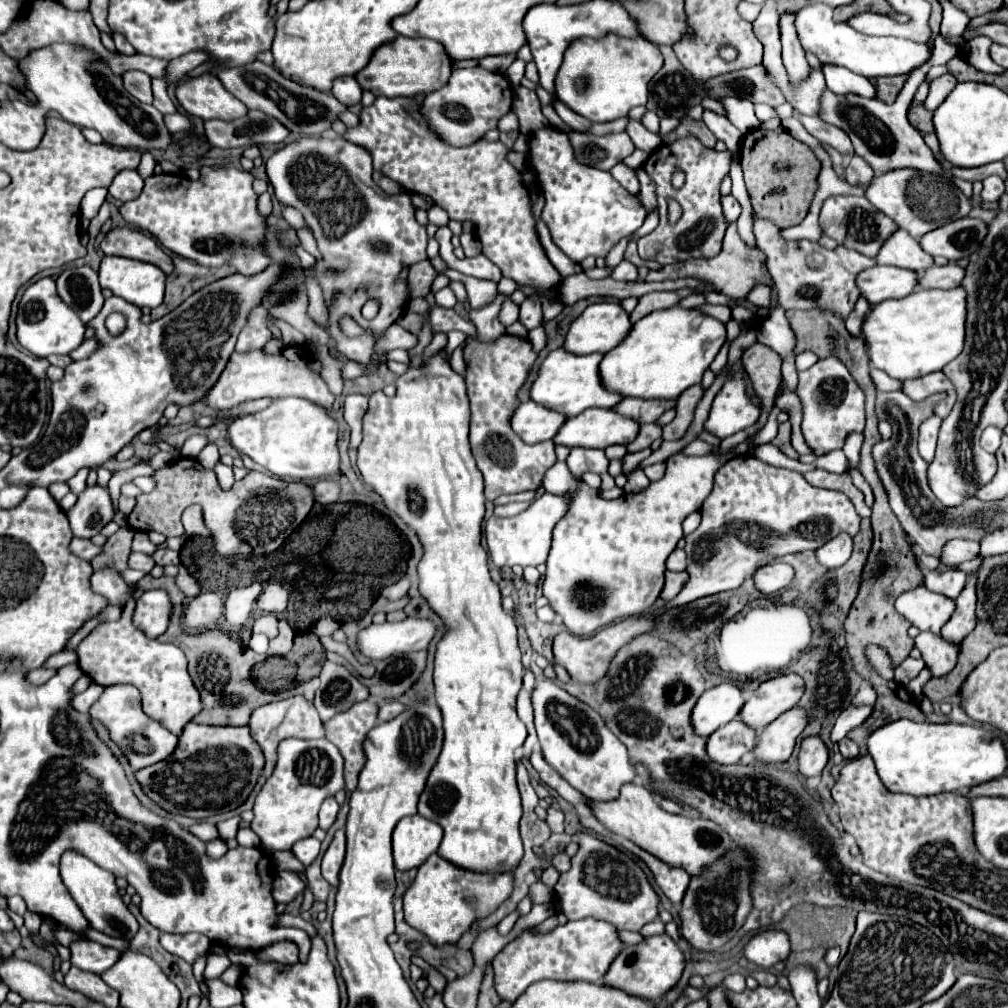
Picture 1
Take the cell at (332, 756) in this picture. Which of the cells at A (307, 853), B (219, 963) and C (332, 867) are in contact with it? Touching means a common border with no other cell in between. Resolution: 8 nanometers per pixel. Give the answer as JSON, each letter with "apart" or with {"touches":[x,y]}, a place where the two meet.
{"A":{"touches":[299,840]},"B":"apart","C":"apart"}

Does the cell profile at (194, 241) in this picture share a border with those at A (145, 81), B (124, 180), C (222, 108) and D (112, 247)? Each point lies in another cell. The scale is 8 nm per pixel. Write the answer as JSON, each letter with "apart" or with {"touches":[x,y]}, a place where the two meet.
{"A":"apart","B":{"touches":[134,197]},"C":"apart","D":{"touches":[146,234]}}

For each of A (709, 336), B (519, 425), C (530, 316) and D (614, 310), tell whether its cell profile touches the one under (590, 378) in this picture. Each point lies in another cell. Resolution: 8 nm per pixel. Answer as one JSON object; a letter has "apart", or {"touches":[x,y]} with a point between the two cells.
{"A":{"touches":[601,382]},"B":{"touches":[549,409]},"C":"apart","D":{"touches":[580,355]}}

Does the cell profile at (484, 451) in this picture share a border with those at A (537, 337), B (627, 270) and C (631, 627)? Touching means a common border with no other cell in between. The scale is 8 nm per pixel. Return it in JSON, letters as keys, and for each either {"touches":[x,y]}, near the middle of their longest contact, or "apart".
{"A":{"touches":[531,345]},"B":"apart","C":"apart"}

